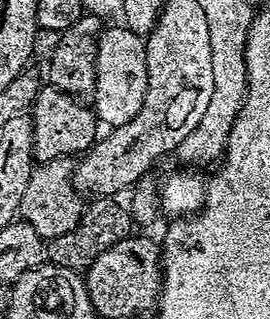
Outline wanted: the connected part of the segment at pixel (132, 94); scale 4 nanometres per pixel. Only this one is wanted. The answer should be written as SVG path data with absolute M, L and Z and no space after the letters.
M125 25L110 27L98 35L96 81L92 92L94 114L99 124L113 129L131 122L145 105L148 93L148 64L145 57L146 40Z

